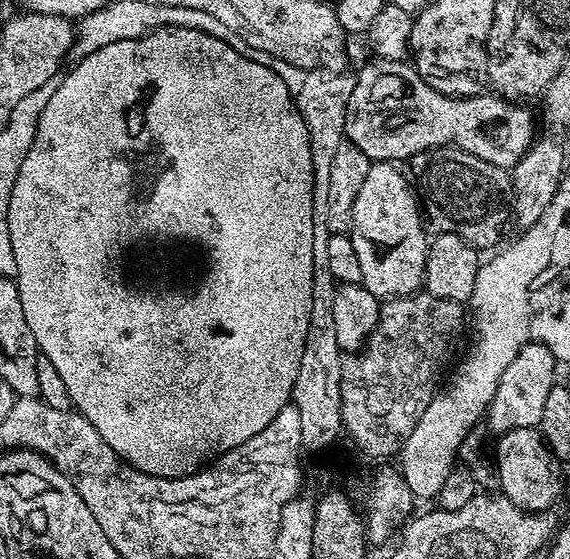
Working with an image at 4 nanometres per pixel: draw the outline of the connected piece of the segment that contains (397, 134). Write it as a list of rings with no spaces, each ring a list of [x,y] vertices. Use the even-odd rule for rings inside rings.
[[[372,58],[354,78],[353,92],[346,104],[344,138],[373,163],[401,163],[423,150],[453,146],[511,169],[534,140],[535,117],[521,106],[524,104],[487,91],[469,97],[446,96],[429,87],[406,60]]]

